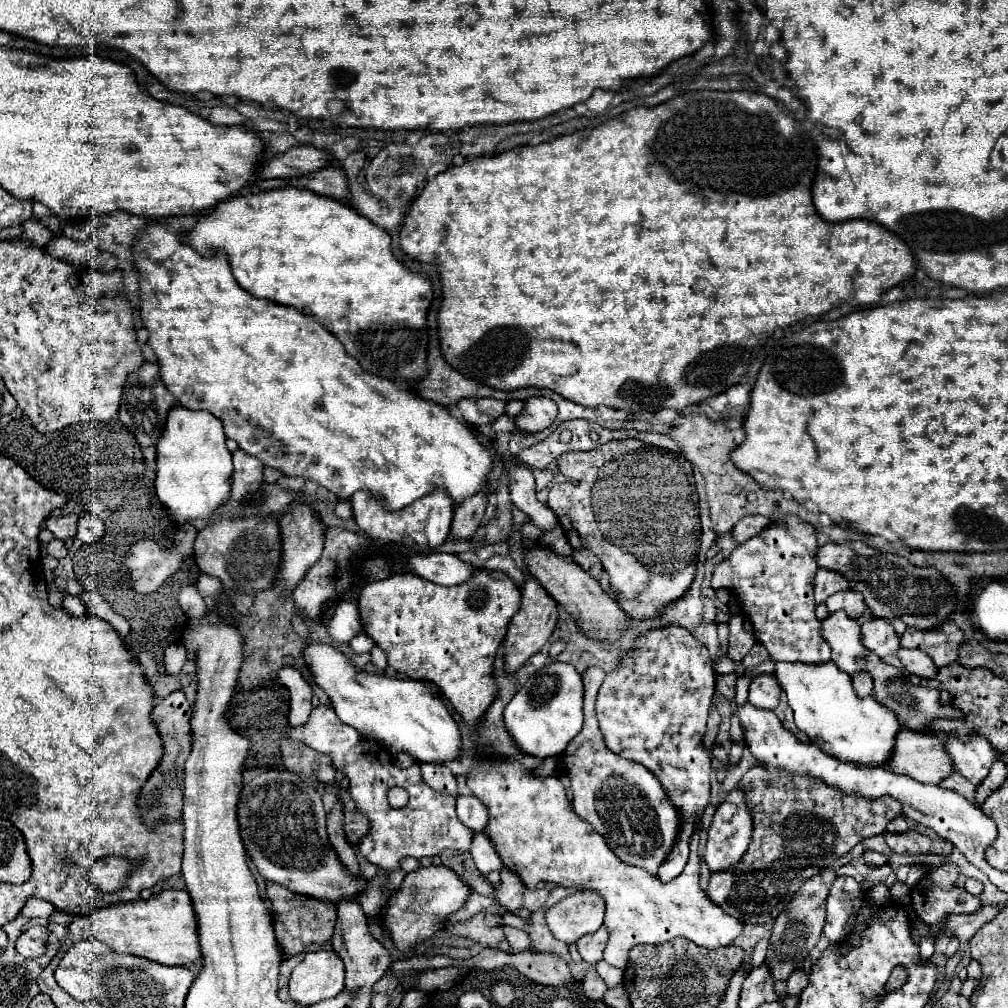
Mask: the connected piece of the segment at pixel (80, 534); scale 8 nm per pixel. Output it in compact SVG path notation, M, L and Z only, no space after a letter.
M84 515L78 523L78 531L76 531L76 537L82 541L82 543L94 543L98 541L100 537L104 535L104 523L100 521L98 515Z

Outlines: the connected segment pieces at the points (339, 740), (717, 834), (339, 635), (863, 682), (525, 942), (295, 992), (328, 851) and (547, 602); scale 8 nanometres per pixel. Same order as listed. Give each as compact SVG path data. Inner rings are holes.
M318 705L312 709L308 723L292 727L290 739L302 741L320 753L328 753L336 773L350 779L350 797L360 811L370 821L370 835L362 837L358 851L370 863L380 867L384 873L396 871L400 861L408 855L422 859L428 855L438 855L442 849L460 849L468 851L474 831L468 829L456 813L456 797L440 795L432 791L420 777L420 767L414 763L408 769L400 769L390 761L390 753L380 747L376 741L368 741L358 735L356 729L344 725L330 705ZM390 787L404 787L410 795L410 801L402 809L392 809L386 799Z
M734 789L720 803L720 807L716 809L710 831L708 831L708 843L706 843L706 851L704 851L704 861L708 863L710 871L722 871L722 869L732 867L736 861L740 861L740 857L744 855L744 851L750 845L750 837L752 837L752 817L750 817L748 807L744 803L742 791Z
M340 601L330 621L326 623L326 629L328 629L328 635L338 643L352 641L362 631L358 607L352 601Z
M868 673L854 675L852 683L854 683L854 689L856 689L856 695L860 695L860 697L872 695L872 677L868 677Z
M504 925L502 929L504 929L504 935L506 935L506 939L510 943L512 953L526 951L526 949L532 947L532 939L530 939L530 935L526 931L516 929L516 927L508 927L508 925Z
M334 951L306 953L288 981L288 993L294 1003L310 1007L318 1001L336 997L344 989L344 963Z
M266 771L254 777L252 785L244 785L238 799L238 823L248 857L266 881L328 901L354 897L366 887L366 879L354 879L328 843L322 797L312 783L290 771Z
M536 579L526 581L522 587L520 611L512 617L506 637L504 637L504 671L506 673L518 671L534 653L542 651L542 647L548 643L548 637L554 631L556 621L558 621L556 601L546 593L546 589Z

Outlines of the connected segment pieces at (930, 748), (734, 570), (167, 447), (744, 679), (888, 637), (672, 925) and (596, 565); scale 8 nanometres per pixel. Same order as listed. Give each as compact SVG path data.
M898 731L886 769L892 773L904 773L924 785L938 785L952 773L952 761L944 751L944 745L936 737Z
M788 515L784 521L774 521L760 535L738 545L732 555L714 569L712 587L728 587L738 593L742 609L754 625L754 637L776 661L820 663L830 659L830 647L822 637L822 623L814 613L816 551L814 527Z
M174 407L172 413L168 413L168 421L166 421L166 429L164 429L164 435L160 437L160 441L156 443L156 481L154 481L154 489L156 489L156 495L158 499L162 501L164 507L168 507L172 511L172 515L176 517L178 523L190 523L192 519L210 519L214 515L214 511L218 507L222 507L228 499L230 499L230 485L232 485L232 471L234 471L234 465L232 465L232 453L226 449L226 435L222 431L222 423L216 421L212 417L212 413L206 413L206 411L192 411L192 409L186 409L186 407Z
M742 675L742 677L738 677L738 683L736 683L736 699L734 699L734 703L736 703L736 707L742 707L744 703L746 703L746 699L748 699L748 685L750 685L750 675Z
M870 619L862 625L862 643L880 657L892 655L900 649L900 637L886 619Z
M486 763L468 773L468 789L488 809L484 833L494 843L502 863L522 879L524 887L534 889L538 881L554 881L562 887L596 891L606 901L606 963L624 969L628 951L638 943L660 945L682 935L696 945L718 949L740 935L742 923L714 905L700 887L698 845L702 821L692 831L690 859L684 871L668 885L662 885L656 875L622 863L608 849L604 837L574 813L558 777L528 779L528 771L522 765Z
M572 551L572 559L574 559L574 563L578 563L586 573L590 573L594 579L600 579L600 575L604 573L604 567L602 567L600 559L598 559L592 551Z

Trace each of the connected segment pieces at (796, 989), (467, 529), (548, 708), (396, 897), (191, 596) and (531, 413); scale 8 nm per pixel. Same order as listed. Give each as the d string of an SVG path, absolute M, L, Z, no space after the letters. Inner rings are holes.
M796 969L796 971L788 977L788 981L786 981L788 995L800 995L802 989L806 987L806 983L808 983L808 975L806 975L806 971Z
M476 493L454 509L452 531L450 531L450 535L454 539L472 539L474 537L476 529L480 527L482 517L484 517L486 501L488 499L484 493Z
M550 663L512 697L504 709L504 727L518 749L536 759L560 757L582 729L582 677L568 663Z
M428 865L408 873L402 881L402 887L396 889L390 899L388 907L382 911L380 923L390 929L395 947L405 954L411 955L420 943L430 939L444 927L448 915L464 907L468 897L472 895L472 887L450 867L446 865Z
M188 585L178 595L178 602L188 619L200 619L206 615L204 599L198 595L198 589L194 585Z
M530 397L524 401L524 411L518 417L514 417L514 423L520 431L534 433L550 427L556 419L556 413L558 413L558 407L552 399Z

